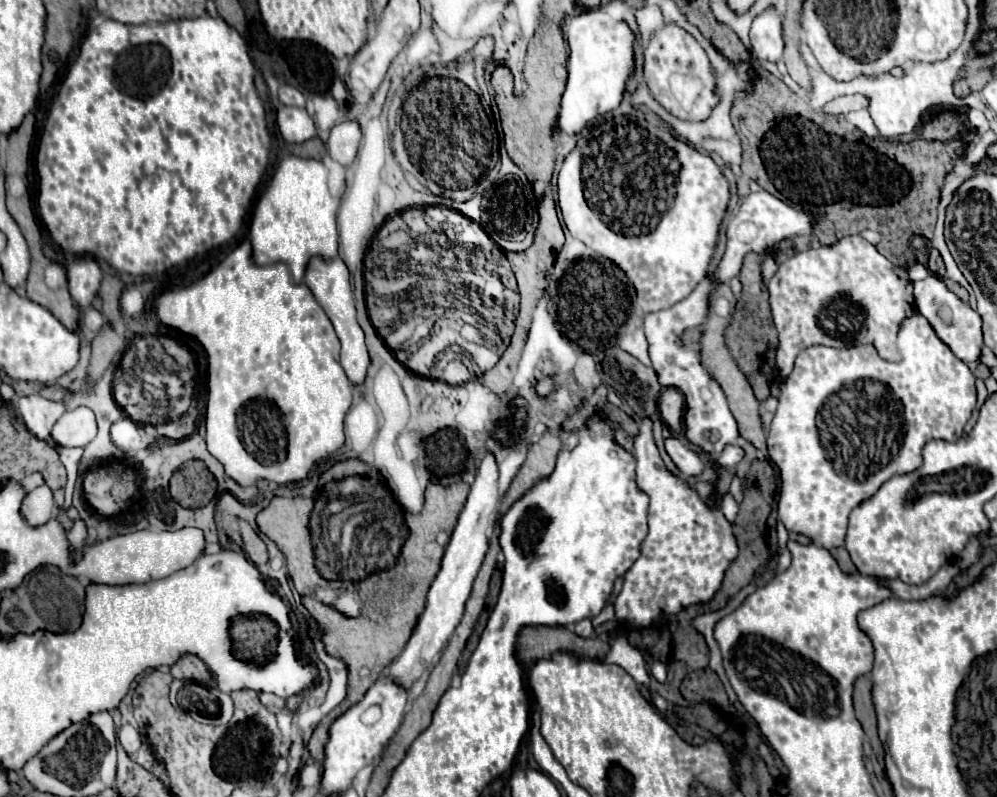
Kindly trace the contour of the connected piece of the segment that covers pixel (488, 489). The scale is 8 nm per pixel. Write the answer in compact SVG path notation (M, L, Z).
M487 452L479 464L475 482L471 484L471 492L465 502L465 508L459 514L455 532L447 544L447 550L445 550L445 556L441 562L441 570L429 588L425 612L421 614L417 628L413 630L413 636L409 638L405 650L389 668L389 678L403 690L413 688L413 684L419 680L419 676L431 666L433 658L443 650L445 642L451 638L455 626L461 620L465 602L471 594L473 580L475 580L475 576L483 564L485 552L487 552L487 520L489 520L489 514L493 514L499 506L497 480L499 480L499 466L495 462L495 456L491 452Z

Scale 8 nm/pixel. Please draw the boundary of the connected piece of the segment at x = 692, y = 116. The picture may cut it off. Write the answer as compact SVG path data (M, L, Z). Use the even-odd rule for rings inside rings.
M663 24L653 30L643 58L643 80L649 86L651 96L669 114L689 122L703 122L709 118L715 104L719 104L715 72L705 50L685 28L677 24Z

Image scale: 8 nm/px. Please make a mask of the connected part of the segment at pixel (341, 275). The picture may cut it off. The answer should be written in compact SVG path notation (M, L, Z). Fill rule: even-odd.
M313 256L309 260L309 264L307 264L303 280L309 286L309 290L313 292L313 296L317 298L319 306L329 316L329 320L333 322L333 328L335 328L337 338L341 342L341 366L345 368L347 376L353 380L353 384L363 382L365 380L365 372L369 368L369 352L367 352L367 346L365 346L365 334L363 334L363 330L361 330L361 326L357 324L357 318L355 318L355 302L353 302L353 292L351 292L351 278L349 278L349 270L347 270L345 262L339 256L333 258L333 260L325 260L321 256Z

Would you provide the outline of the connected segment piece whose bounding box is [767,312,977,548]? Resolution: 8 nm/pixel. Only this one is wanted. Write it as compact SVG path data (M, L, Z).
M919 312L911 314L909 318L905 318L899 326L899 354L901 360L899 362L887 362L881 356L877 356L877 350L873 346L851 346L851 348L827 348L827 346L813 346L803 350L797 358L795 358L795 368L791 370L791 374L785 378L785 382L781 384L781 392L779 392L779 404L777 404L777 412L775 418L771 422L769 428L769 436L767 436L767 448L769 448L769 458L771 462L777 464L779 468L779 476L781 478L781 489L779 491L779 499L777 501L778 517L785 524L785 528L789 532L795 534L803 534L805 538L809 538L813 544L823 546L823 548L837 548L843 546L845 542L845 534L847 534L847 524L849 524L849 514L853 508L857 508L863 500L871 498L881 484L885 484L889 478L899 476L899 474L909 474L913 470L917 470L923 464L923 456L921 450L929 440L941 438L941 440L949 440L949 442L957 442L963 436L963 428L967 424L967 420L971 418L971 412L977 404L977 392L975 392L975 376L971 374L969 366L959 360L947 344L943 344L939 340L939 336L935 334L935 330L931 328L931 324L927 322L927 318L923 318Z

